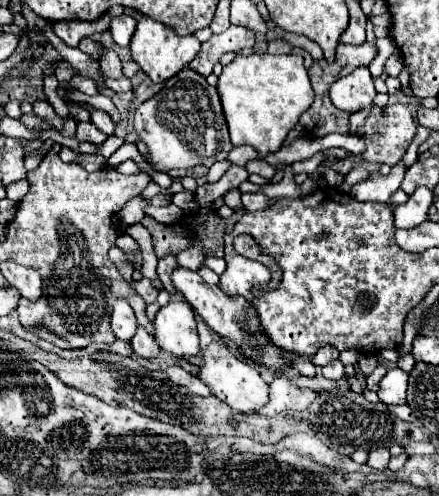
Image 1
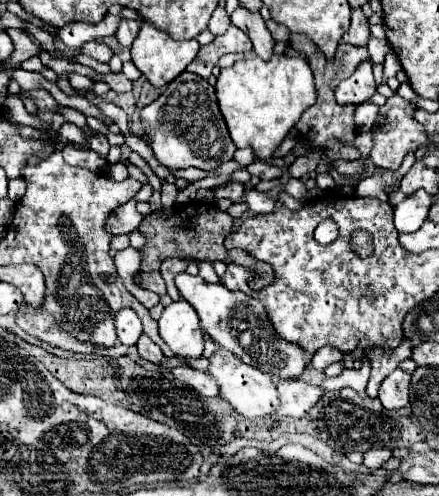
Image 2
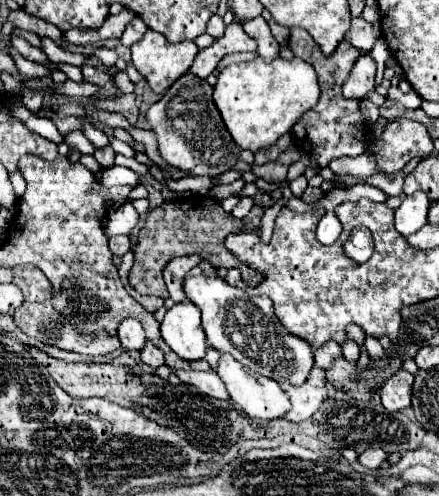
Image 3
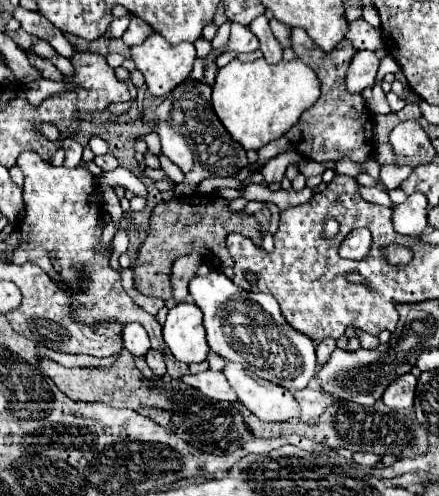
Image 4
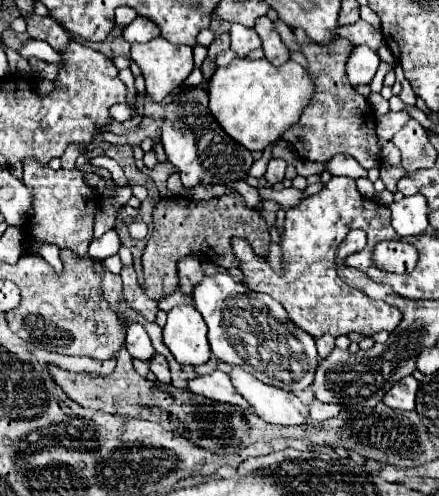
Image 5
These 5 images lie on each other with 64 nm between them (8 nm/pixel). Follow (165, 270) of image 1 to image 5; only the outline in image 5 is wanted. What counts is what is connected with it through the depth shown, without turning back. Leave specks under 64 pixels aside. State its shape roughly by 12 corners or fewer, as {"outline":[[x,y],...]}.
{"outline":[[186,256],[178,264],[180,288],[192,294],[204,280],[198,258]]}

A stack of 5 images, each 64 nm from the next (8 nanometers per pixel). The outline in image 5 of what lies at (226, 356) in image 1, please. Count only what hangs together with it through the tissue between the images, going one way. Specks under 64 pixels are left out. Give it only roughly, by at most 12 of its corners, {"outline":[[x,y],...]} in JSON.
{"outline":[[236,366],[230,380],[264,422],[302,426],[308,406]]}

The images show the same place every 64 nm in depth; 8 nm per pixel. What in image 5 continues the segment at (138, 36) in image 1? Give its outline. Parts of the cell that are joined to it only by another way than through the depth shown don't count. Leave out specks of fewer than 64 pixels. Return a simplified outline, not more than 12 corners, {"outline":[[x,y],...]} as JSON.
{"outline":[[132,44],[146,94],[162,102],[194,70],[192,48]]}

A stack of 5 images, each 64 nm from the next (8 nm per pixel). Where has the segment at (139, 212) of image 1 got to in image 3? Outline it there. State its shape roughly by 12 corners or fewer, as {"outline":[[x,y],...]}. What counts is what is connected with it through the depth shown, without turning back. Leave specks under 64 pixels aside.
{"outline":[[128,202],[108,212],[104,234],[130,234],[138,212]]}

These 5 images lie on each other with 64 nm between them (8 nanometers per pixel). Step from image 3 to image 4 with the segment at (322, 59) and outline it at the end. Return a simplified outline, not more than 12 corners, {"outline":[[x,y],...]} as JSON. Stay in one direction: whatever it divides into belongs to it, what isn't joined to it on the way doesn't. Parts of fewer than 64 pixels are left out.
{"outline":[[302,28],[292,50],[322,94],[286,138],[316,162],[366,162],[374,120],[344,88],[356,54],[344,38],[324,52]]}

